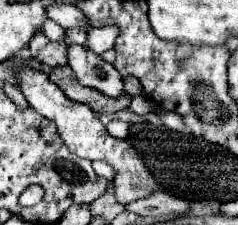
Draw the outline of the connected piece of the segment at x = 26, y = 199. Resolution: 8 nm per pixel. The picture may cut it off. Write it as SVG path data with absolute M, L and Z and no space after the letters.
M38 185L29 186L19 198L19 204L30 207L38 204L44 195L43 189Z

